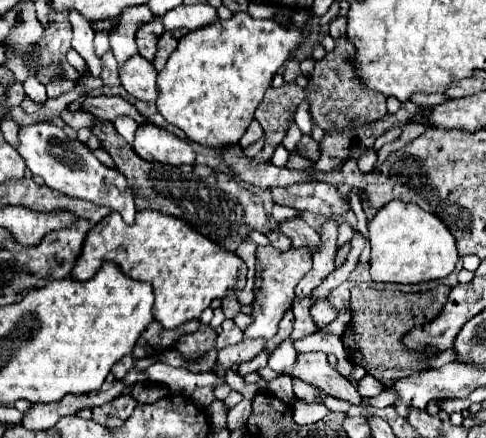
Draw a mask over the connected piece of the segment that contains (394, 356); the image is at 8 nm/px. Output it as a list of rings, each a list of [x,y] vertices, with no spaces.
[[[358,283],[352,291],[350,305],[354,309],[352,321],[348,323],[342,343],[352,365],[360,365],[368,375],[380,379],[384,385],[392,385],[396,379],[410,377],[430,369],[430,359],[438,355],[438,349],[426,347],[412,351],[404,345],[404,337],[418,325],[426,325],[440,315],[448,301],[450,287],[438,285],[426,293],[402,293],[402,291],[378,291],[366,283]]]

